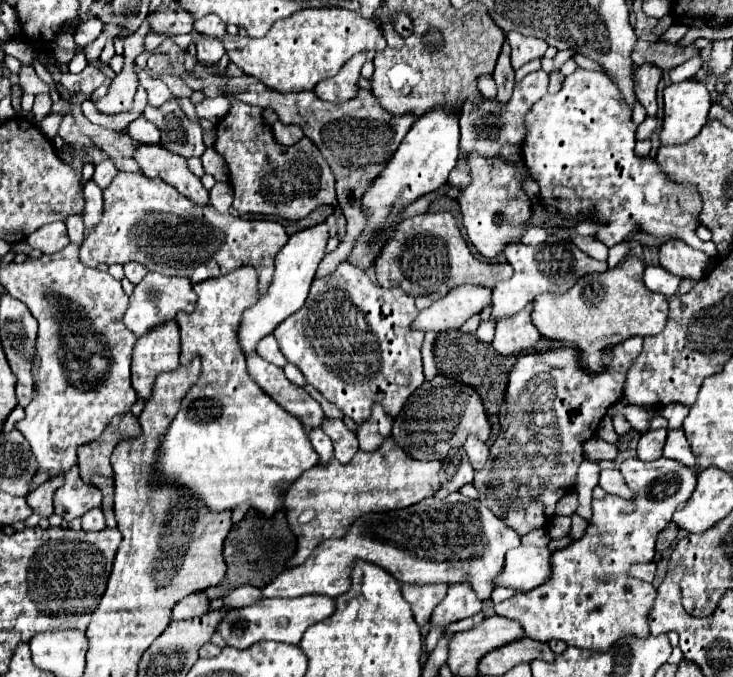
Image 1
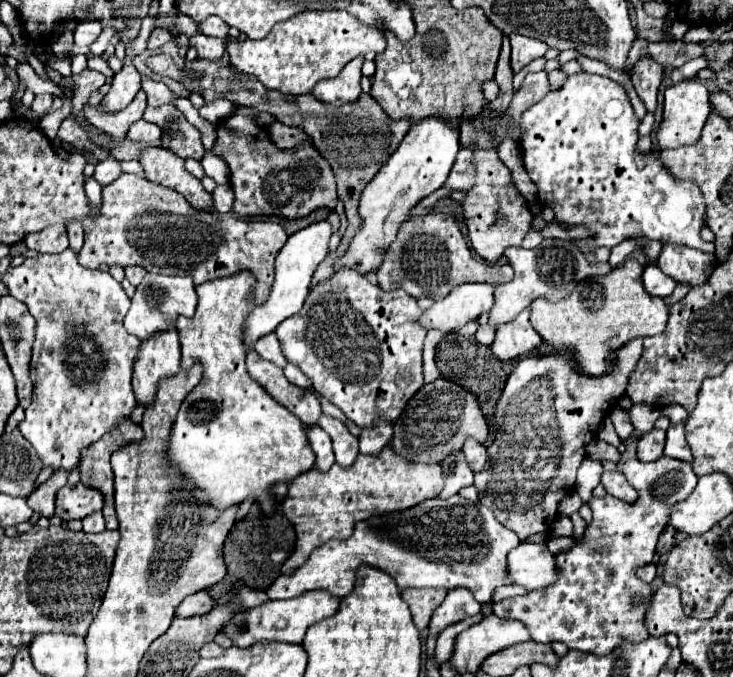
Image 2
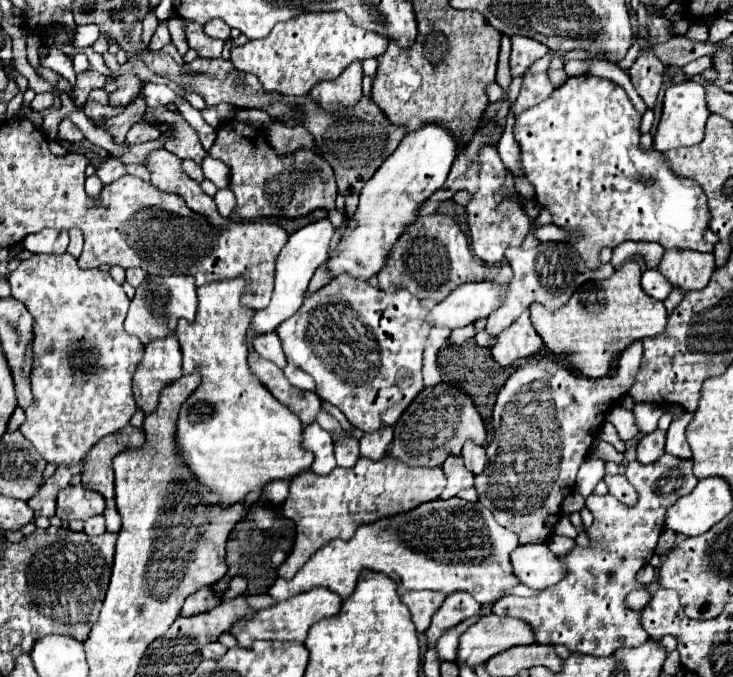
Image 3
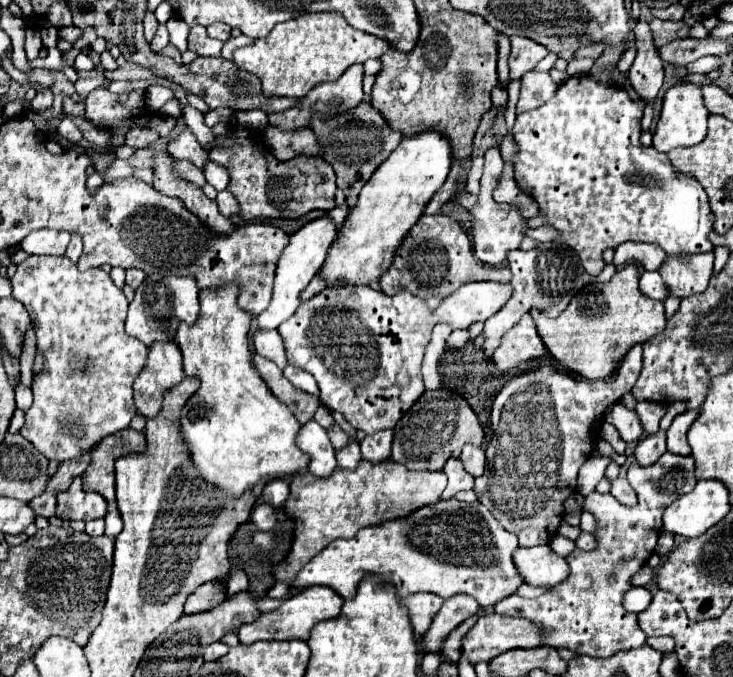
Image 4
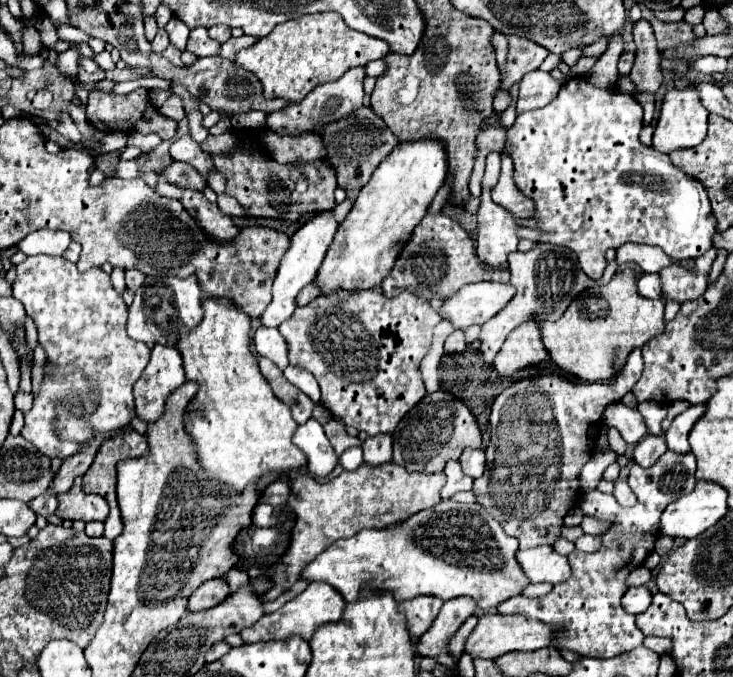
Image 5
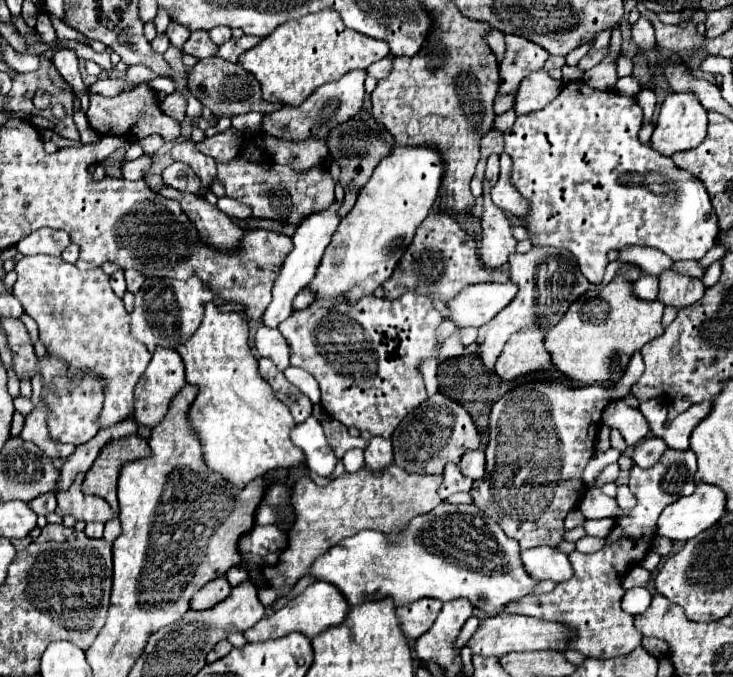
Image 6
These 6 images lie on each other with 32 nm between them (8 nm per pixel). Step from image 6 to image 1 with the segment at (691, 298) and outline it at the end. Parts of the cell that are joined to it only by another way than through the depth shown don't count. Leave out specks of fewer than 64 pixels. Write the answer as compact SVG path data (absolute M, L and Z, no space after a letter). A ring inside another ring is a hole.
M668 240L660 246L660 266L678 278L702 280L710 272L710 264L710 256L686 246L684 242Z

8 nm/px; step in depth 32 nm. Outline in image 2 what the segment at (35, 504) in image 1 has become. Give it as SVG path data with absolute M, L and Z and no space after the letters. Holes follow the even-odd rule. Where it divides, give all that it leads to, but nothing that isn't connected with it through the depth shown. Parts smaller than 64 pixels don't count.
M56 470L44 484L40 484L36 488L36 492L28 498L28 504L32 506L34 510L34 518L32 518L32 524L36 518L40 516L46 516L50 518L52 514L55 514L55 498L56 492L66 484L68 480L68 474L70 470Z

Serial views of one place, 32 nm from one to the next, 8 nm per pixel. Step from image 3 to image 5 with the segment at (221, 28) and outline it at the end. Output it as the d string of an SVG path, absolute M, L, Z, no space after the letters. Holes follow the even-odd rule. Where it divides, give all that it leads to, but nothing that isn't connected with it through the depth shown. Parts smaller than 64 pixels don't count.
M212 26L212 28L208 30L208 34L210 34L212 40L224 44L224 42L230 38L230 28L228 28L228 26Z

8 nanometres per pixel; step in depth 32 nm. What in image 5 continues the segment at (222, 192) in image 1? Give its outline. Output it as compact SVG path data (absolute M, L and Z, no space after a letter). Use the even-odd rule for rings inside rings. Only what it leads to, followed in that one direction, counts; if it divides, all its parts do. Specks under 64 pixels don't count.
M220 194L220 196L218 196L218 208L220 208L222 212L226 212L228 216L246 216L246 208L240 206L240 204L236 202L236 198L232 198L232 196L228 196L228 194Z

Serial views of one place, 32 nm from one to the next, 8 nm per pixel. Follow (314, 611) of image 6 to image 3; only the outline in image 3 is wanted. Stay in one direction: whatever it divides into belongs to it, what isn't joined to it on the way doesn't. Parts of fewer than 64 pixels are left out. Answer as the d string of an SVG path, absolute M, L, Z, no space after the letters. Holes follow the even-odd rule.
M326 588L306 590L306 592L296 594L284 602L278 602L276 606L272 606L268 610L258 610L252 620L236 622L230 630L230 634L236 636L240 646L250 646L256 640L298 640L298 642L304 642L310 626L320 622L322 618L336 616L340 612L340 606L342 606L342 598L338 598L338 594L330 594L330 590L326 590Z

